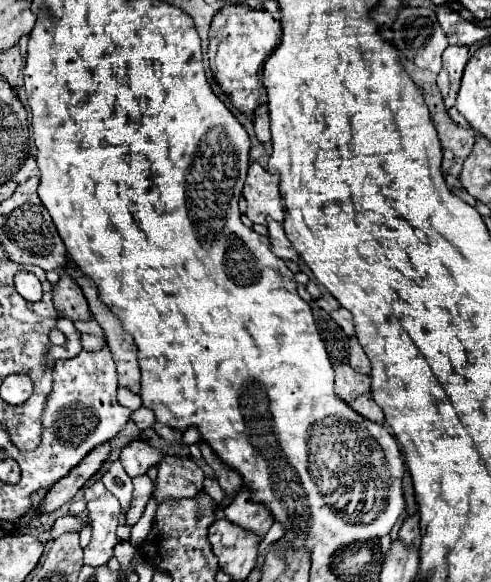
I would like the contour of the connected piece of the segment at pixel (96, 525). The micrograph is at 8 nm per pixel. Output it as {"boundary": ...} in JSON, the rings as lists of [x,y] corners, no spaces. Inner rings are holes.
{"boundary":[[[106,491],[106,495],[98,497],[96,501],[88,501],[86,511],[92,523],[92,541],[84,549],[84,565],[106,565],[112,557],[112,547],[118,541],[116,527],[120,503],[110,491]]]}

